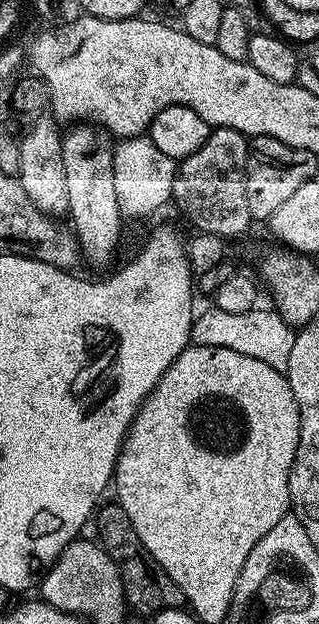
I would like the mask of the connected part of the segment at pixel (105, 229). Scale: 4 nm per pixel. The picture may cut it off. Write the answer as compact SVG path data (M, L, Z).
M90 121L80 122L68 131L71 132L62 136L67 215L72 219L82 258L95 267L107 267L119 251L119 238L125 224L113 182L113 136Z

